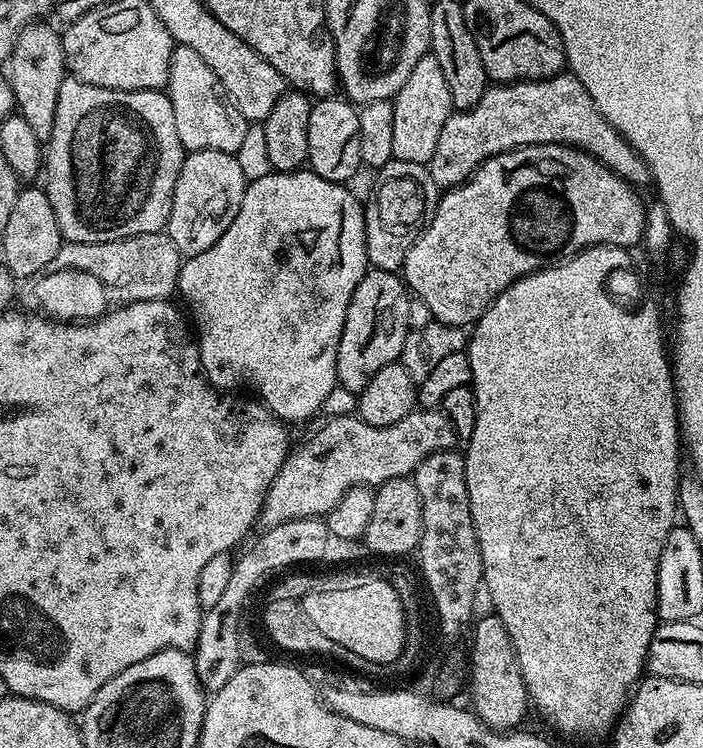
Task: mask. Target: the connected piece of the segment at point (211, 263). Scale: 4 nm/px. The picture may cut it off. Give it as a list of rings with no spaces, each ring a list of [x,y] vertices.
[[[271,170],[265,177],[247,181],[242,206],[238,206],[234,222],[226,226],[226,234],[210,250],[181,263],[179,295],[184,295],[191,319],[200,323],[201,334],[208,338],[209,354],[207,348],[201,353],[201,365],[225,364],[228,371],[248,379],[272,415],[289,425],[319,413],[330,390],[338,387],[332,378],[332,352],[338,352],[351,295],[370,268],[364,210],[362,200],[348,186],[335,184],[317,172]]]

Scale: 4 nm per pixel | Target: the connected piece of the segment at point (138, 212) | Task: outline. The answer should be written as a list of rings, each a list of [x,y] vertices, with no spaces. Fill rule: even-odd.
[[[66,78],[60,86],[56,100],[54,128],[46,140],[44,150],[44,174],[47,174],[44,189],[50,206],[54,206],[54,218],[58,222],[61,237],[67,243],[74,242],[114,242],[127,236],[164,232],[170,218],[170,206],[174,202],[174,186],[178,182],[178,174],[184,165],[186,150],[178,138],[178,126],[174,126],[174,106],[170,102],[167,91],[151,88],[150,90],[118,91],[115,88],[96,87],[90,83],[82,83],[75,78]]]

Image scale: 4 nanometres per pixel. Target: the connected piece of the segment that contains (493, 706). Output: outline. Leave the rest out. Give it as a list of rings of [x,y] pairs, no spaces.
[[[489,614],[471,625],[472,632],[472,666],[470,665],[470,686],[472,682],[471,711],[477,719],[489,728],[497,730],[516,730],[530,712],[528,687],[520,673],[520,663],[514,650],[514,642],[502,622],[502,618]]]

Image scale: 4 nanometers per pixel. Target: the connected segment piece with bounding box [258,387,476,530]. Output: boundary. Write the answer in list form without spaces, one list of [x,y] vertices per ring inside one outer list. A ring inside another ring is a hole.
[[[471,387],[450,390],[435,408],[413,410],[394,426],[370,426],[356,414],[329,416],[313,436],[289,451],[264,499],[259,527],[265,530],[290,519],[324,518],[352,487],[379,486],[399,476],[411,477],[430,454],[467,446],[475,421]]]

